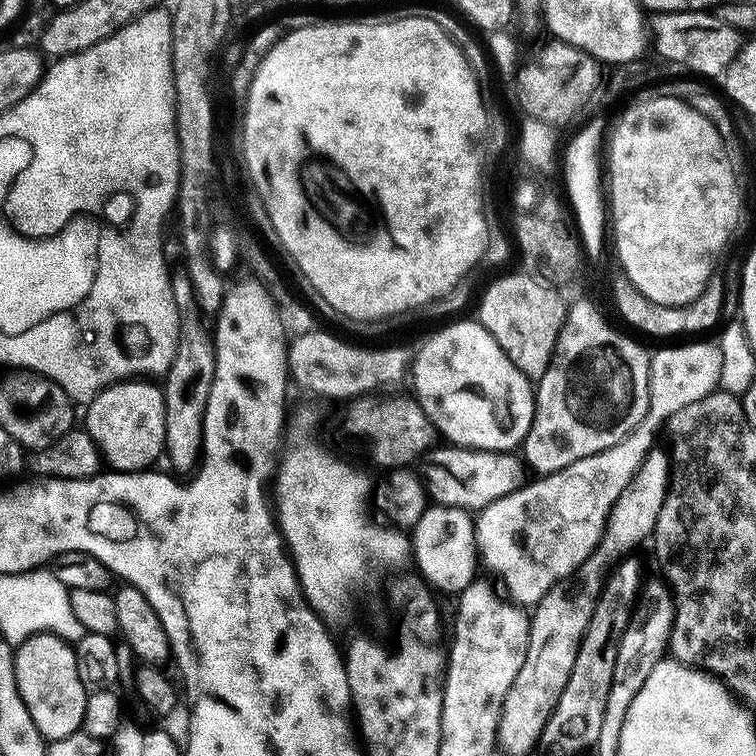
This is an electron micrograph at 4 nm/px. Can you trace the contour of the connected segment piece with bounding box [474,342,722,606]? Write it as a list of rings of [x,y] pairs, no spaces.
[[[680,342],[677,348],[660,348],[657,352],[653,351],[650,356],[650,363],[648,366],[648,409],[646,414],[642,418],[642,422],[638,422],[638,426],[630,434],[626,434],[626,438],[622,438],[618,442],[614,442],[614,446],[610,446],[606,450],[602,450],[598,454],[590,454],[586,458],[582,458],[578,462],[568,464],[562,470],[557,472],[549,472],[536,478],[536,481],[525,483],[518,490],[514,490],[510,494],[506,494],[506,498],[498,498],[498,502],[494,502],[490,506],[486,506],[482,511],[475,517],[474,523],[476,525],[476,546],[479,555],[493,568],[494,571],[498,572],[504,584],[508,587],[507,595],[511,597],[515,603],[521,606],[535,606],[539,601],[546,595],[547,592],[551,591],[552,588],[557,587],[561,582],[567,581],[569,577],[573,575],[576,569],[579,567],[588,556],[596,550],[597,545],[600,543],[600,535],[604,533],[605,520],[608,517],[608,511],[612,508],[614,503],[622,490],[626,488],[630,478],[634,476],[636,471],[642,466],[642,462],[646,458],[646,454],[654,446],[652,440],[656,436],[656,431],[661,428],[665,422],[671,421],[678,410],[682,410],[686,406],[690,406],[694,402],[698,402],[702,398],[709,396],[711,392],[717,391],[720,375],[722,374],[722,354],[720,353],[719,343],[712,342],[712,344],[684,344],[688,342]]]

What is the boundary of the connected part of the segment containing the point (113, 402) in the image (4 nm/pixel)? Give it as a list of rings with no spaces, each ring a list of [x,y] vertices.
[[[142,378],[122,380],[119,384],[111,384],[103,388],[95,398],[89,400],[86,405],[88,413],[84,416],[83,431],[90,434],[90,438],[96,444],[103,463],[113,472],[143,472],[151,469],[156,459],[161,459],[165,451],[164,435],[166,434],[166,422],[164,421],[164,393],[161,385],[146,384]]]

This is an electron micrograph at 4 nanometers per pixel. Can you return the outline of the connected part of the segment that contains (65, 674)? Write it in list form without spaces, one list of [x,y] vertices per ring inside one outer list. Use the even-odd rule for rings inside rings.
[[[39,632],[19,644],[14,659],[18,694],[22,702],[26,702],[26,710],[30,710],[30,718],[34,718],[34,726],[38,726],[45,741],[81,731],[90,692],[82,686],[82,678],[78,678],[75,647],[52,632]]]

